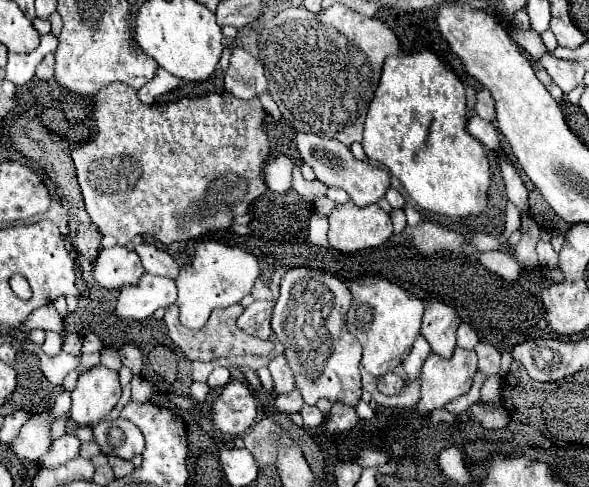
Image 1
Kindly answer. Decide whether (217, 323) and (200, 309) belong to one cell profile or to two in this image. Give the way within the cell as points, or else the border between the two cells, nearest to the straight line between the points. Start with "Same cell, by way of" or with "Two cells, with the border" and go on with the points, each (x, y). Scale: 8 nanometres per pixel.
Two cells, with the border (175, 304), (177, 305), (177, 314), (179, 314), (180, 321), (186, 327), (193, 330), (203, 329), (214, 309), (241, 304)

